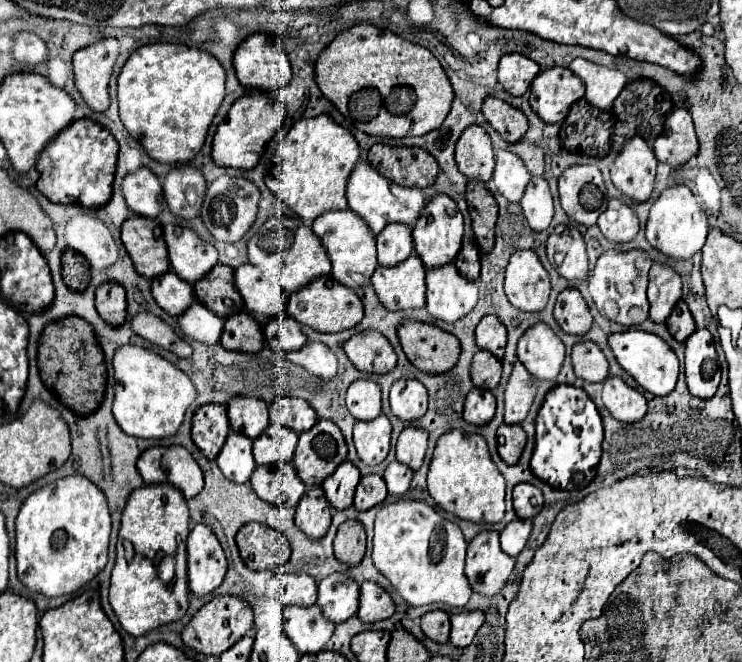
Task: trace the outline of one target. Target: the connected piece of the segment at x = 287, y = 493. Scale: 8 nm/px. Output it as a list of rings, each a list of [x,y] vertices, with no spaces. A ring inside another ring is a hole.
[[[283,462],[283,466],[257,466],[249,482],[261,500],[275,506],[297,506],[305,494],[305,484],[297,478],[291,462]]]

